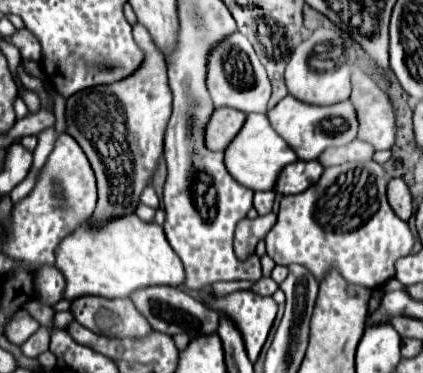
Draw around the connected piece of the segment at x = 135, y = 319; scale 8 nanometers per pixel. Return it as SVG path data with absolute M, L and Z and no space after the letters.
M82 296L72 302L72 314L76 322L108 338L144 338L154 332L130 300Z

